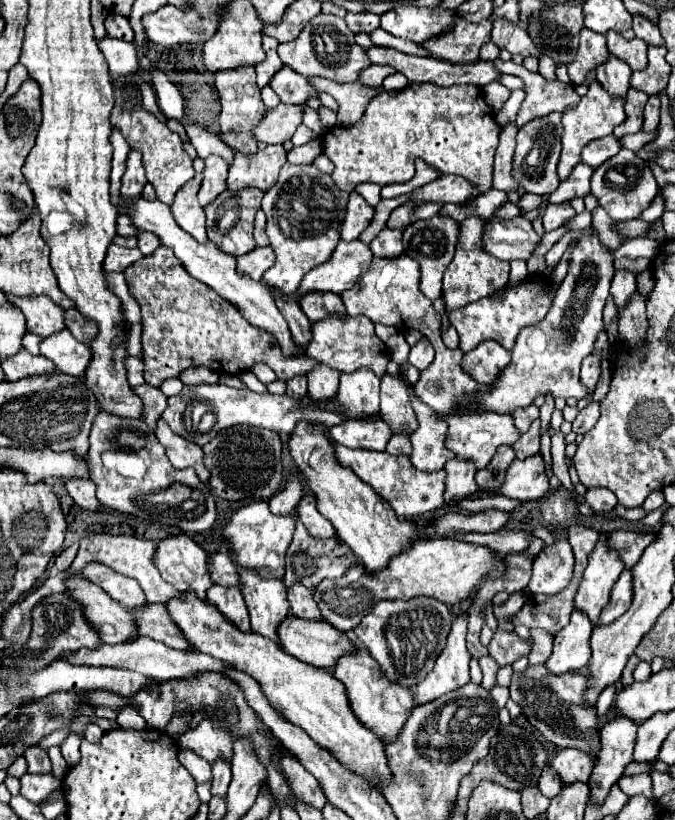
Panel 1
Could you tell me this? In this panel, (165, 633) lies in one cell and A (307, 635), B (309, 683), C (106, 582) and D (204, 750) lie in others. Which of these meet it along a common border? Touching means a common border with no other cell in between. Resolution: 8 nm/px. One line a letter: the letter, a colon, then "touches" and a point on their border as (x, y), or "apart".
A: apart
B: touches (178, 626)
C: touches (140, 607)
D: apart

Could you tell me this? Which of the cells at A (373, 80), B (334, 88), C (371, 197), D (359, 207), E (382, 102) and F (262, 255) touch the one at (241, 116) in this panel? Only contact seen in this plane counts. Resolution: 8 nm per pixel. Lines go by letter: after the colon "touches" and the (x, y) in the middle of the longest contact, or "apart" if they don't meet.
A: apart
B: apart
C: apart
D: apart
E: apart
F: apart

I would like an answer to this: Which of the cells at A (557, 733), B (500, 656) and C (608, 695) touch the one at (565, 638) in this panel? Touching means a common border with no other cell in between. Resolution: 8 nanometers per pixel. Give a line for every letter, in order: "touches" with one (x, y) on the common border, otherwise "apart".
A: touches (563, 672)
B: apart
C: apart

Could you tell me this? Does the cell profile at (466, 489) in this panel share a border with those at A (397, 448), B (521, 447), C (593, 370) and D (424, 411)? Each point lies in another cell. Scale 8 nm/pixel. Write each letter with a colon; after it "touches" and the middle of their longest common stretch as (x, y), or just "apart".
A: apart
B: apart
C: apart
D: touches (446, 462)

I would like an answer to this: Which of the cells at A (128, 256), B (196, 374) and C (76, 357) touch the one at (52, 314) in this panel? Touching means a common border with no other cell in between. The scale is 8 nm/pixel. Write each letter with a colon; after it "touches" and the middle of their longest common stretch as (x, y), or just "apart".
A: apart
B: apart
C: touches (54, 333)

